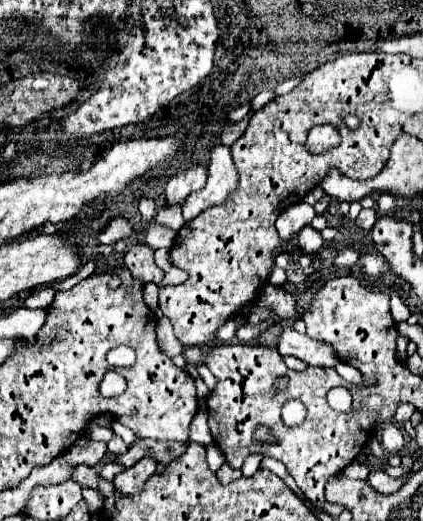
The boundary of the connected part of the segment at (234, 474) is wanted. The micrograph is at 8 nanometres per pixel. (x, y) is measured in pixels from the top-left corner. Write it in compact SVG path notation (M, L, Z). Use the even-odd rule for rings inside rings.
M225 463L216 472L216 476L223 485L227 485L239 479L242 476L242 471L240 469L231 468L227 463Z

